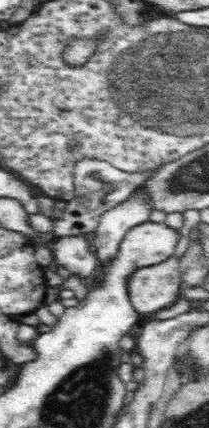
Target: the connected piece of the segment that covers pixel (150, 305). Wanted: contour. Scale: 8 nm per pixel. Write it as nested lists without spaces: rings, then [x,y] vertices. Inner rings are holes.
[[[173,254],[157,265],[137,268],[127,282],[128,297],[140,314],[171,306],[180,292],[180,264]]]

